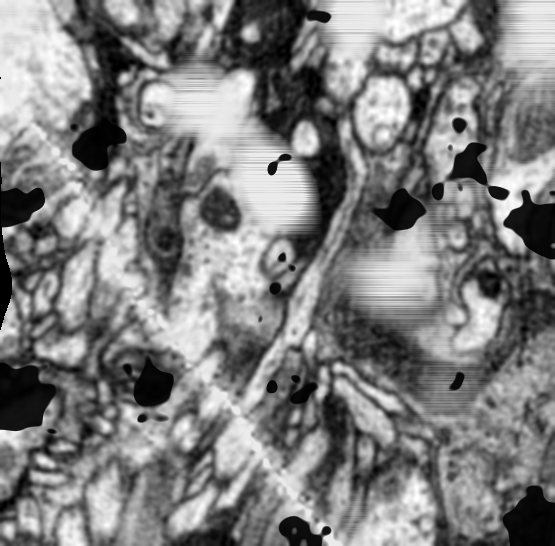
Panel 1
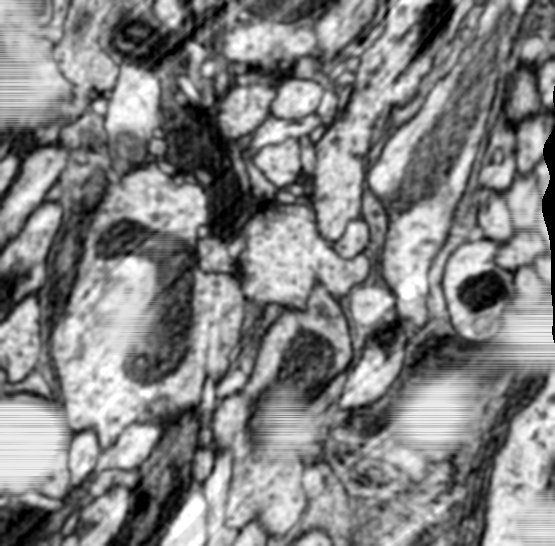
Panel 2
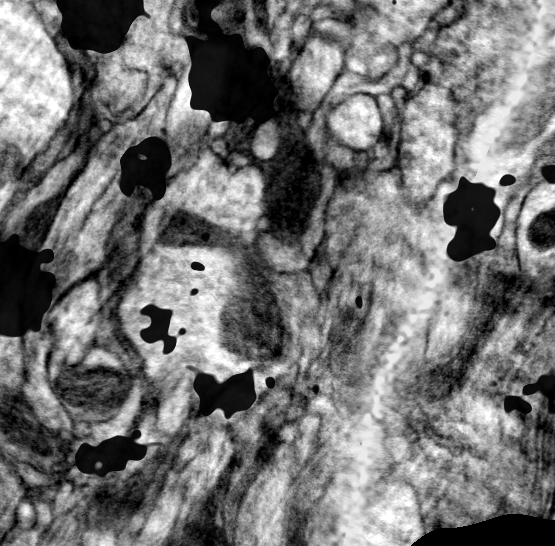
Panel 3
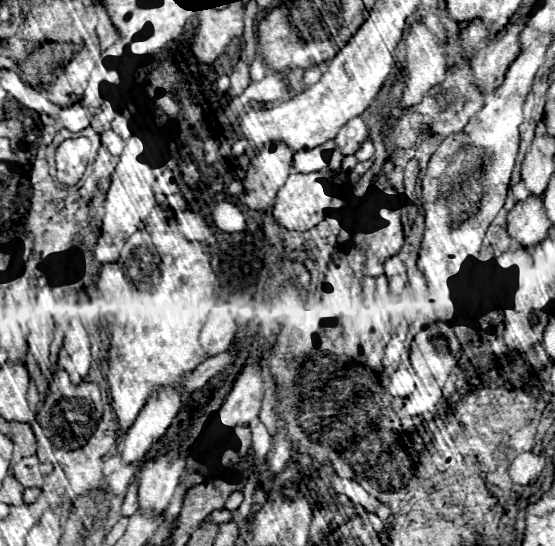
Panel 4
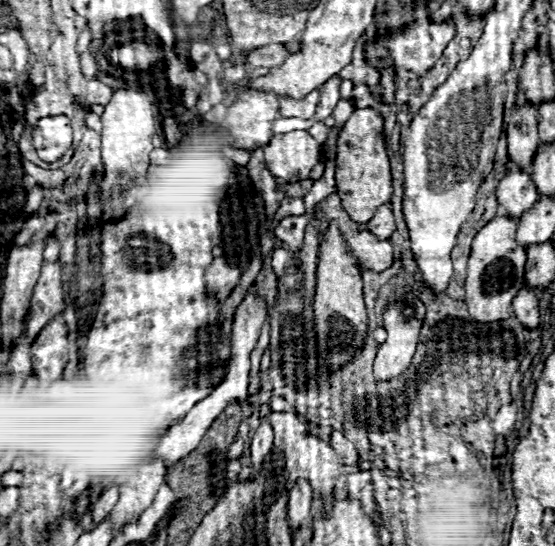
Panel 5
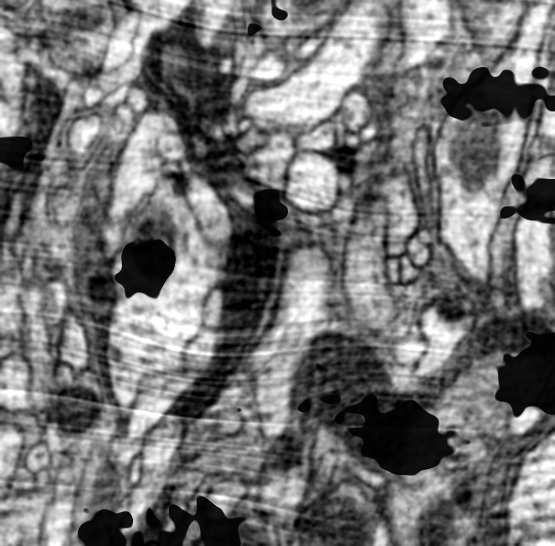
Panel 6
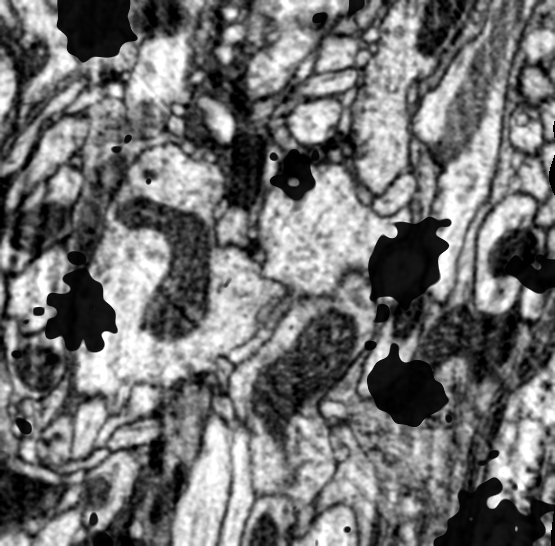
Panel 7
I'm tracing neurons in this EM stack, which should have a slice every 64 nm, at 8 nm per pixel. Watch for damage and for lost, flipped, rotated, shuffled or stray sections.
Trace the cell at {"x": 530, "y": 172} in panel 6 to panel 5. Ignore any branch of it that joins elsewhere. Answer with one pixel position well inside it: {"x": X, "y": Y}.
{"x": 515, "y": 194}

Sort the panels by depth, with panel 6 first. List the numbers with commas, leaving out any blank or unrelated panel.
6, 4, 1, 5, 3, 2, 7

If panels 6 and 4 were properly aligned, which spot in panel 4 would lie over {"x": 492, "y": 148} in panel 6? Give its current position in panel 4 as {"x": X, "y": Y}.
{"x": 477, "y": 185}

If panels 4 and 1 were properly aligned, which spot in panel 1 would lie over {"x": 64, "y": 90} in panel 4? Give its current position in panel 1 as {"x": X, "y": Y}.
{"x": 148, "y": 31}

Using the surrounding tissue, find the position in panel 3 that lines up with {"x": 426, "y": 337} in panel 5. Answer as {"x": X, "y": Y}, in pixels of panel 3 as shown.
{"x": 478, "y": 292}

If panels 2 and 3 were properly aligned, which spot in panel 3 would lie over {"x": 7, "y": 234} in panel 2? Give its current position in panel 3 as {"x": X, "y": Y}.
{"x": 70, "y": 222}

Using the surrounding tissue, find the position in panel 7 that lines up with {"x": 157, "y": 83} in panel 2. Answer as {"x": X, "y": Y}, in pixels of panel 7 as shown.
{"x": 178, "y": 57}

